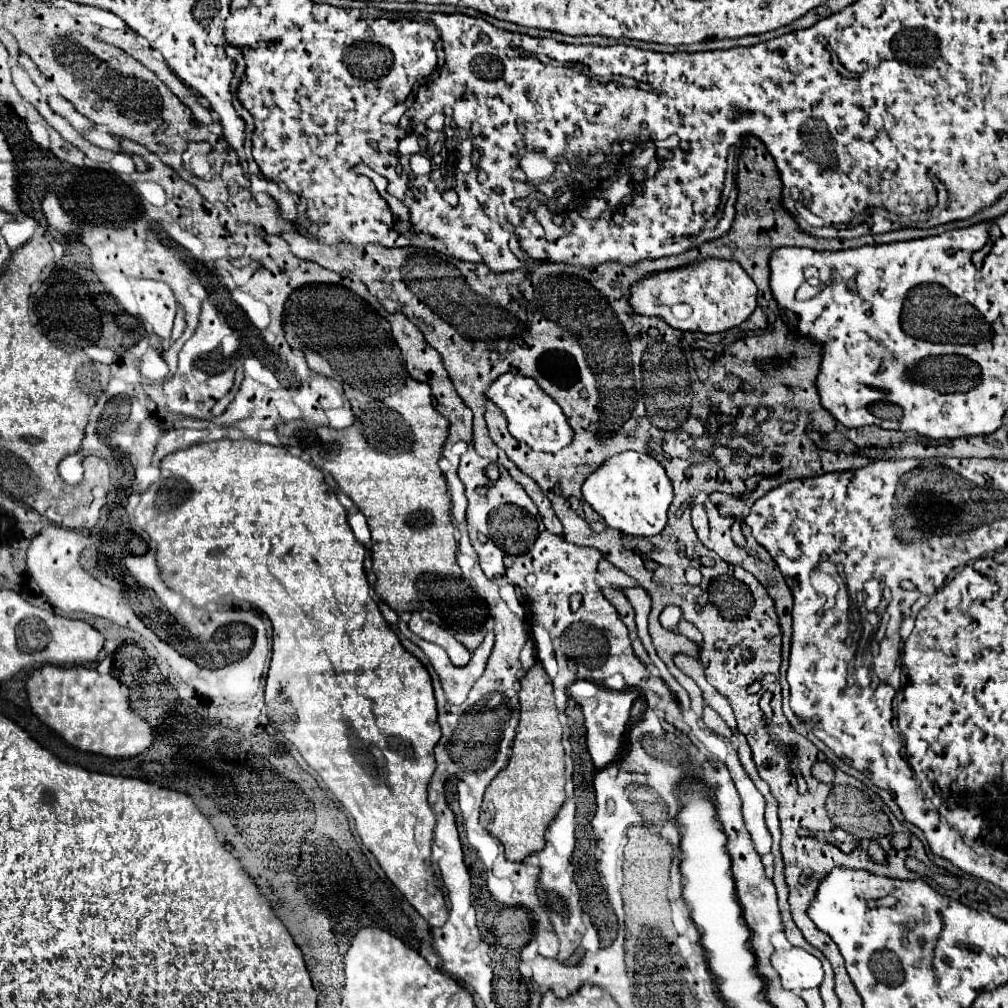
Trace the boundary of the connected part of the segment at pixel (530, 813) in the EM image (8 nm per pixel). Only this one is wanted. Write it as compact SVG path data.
M536 664L526 670L524 678L520 680L520 724L514 738L514 754L504 770L488 784L484 798L494 804L494 818L490 822L490 834L496 836L506 848L506 860L522 862L528 854L538 852L544 848L544 830L548 828L550 820L556 816L560 804L564 802L564 748L562 748L562 726L558 720L558 710L554 704L552 682L544 672L542 664Z

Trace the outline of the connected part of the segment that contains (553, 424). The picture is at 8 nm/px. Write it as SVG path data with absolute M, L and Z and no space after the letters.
M502 374L490 388L488 388L488 398L494 400L496 406L500 406L500 410L506 414L508 418L508 430L516 440L524 442L526 446L530 446L532 450L538 452L558 452L564 446L568 446L574 438L574 430L568 424L566 416L560 406L548 396L544 394L536 382L532 378L524 378L520 374Z

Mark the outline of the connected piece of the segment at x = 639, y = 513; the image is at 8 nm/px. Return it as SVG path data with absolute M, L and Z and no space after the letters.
M622 452L608 458L596 472L588 474L582 486L582 494L584 494L584 500L592 506L592 510L604 518L606 526L616 528L630 536L640 536L640 538L650 538L664 530L666 520L668 520L668 508L674 500L672 480L666 476L666 470L652 456L640 454L640 452Z

